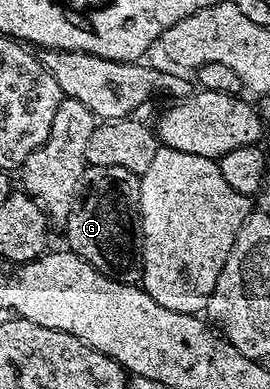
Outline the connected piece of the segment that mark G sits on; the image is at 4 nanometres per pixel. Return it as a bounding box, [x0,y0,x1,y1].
[65,165,143,284]

